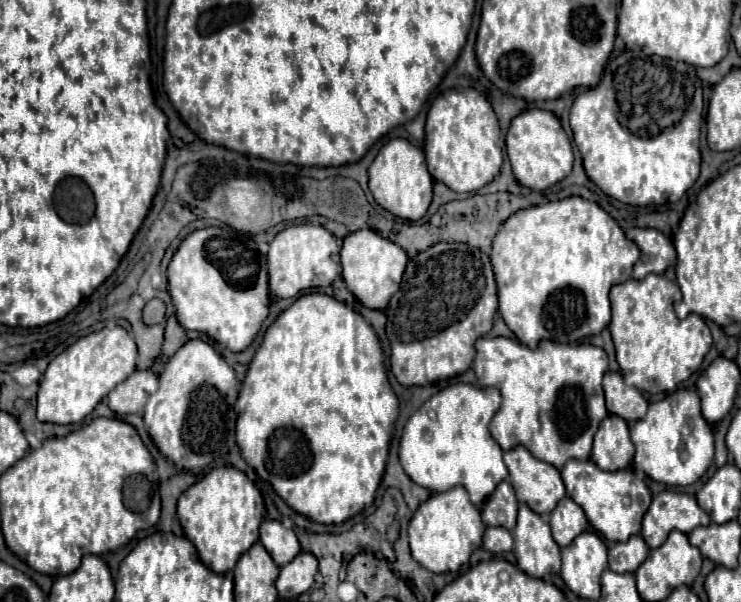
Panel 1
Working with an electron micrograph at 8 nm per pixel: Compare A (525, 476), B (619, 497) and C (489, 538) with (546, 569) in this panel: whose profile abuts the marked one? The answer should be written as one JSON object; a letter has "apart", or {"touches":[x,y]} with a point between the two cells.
{"A":{"touches":[533,510]},"B":"apart","C":{"touches":[513,542]}}

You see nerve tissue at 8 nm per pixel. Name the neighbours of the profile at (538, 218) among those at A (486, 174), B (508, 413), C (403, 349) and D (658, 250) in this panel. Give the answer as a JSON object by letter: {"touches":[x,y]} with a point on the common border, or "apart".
{"A":"apart","B":{"touches":[548,340]},"C":{"touches":[489,261]},"D":{"touches":[638,250]}}

